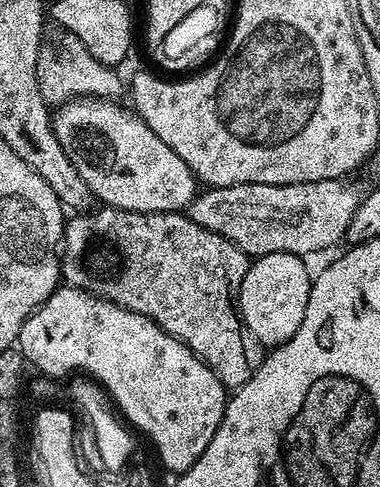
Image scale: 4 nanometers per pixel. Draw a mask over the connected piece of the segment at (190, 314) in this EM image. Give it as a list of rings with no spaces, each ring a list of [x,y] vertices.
[[[101,205],[88,213],[74,214],[66,222],[65,238],[61,248],[61,277],[68,286],[90,291],[93,295],[100,295],[102,299],[110,299],[123,309],[131,309],[135,313],[155,321],[155,325],[159,325],[167,333],[171,333],[171,337],[183,341],[183,345],[190,347],[213,370],[215,377],[219,377],[219,381],[224,387],[236,389],[244,385],[255,370],[255,358],[253,359],[253,351],[249,348],[251,339],[245,330],[245,324],[241,322],[239,310],[243,277],[247,273],[250,262],[250,256],[245,255],[243,249],[239,249],[239,245],[227,241],[227,237],[223,237],[219,233],[211,233],[211,229],[203,229],[203,225],[195,225],[195,221],[191,221],[188,214],[179,211],[124,211],[118,207]]]

